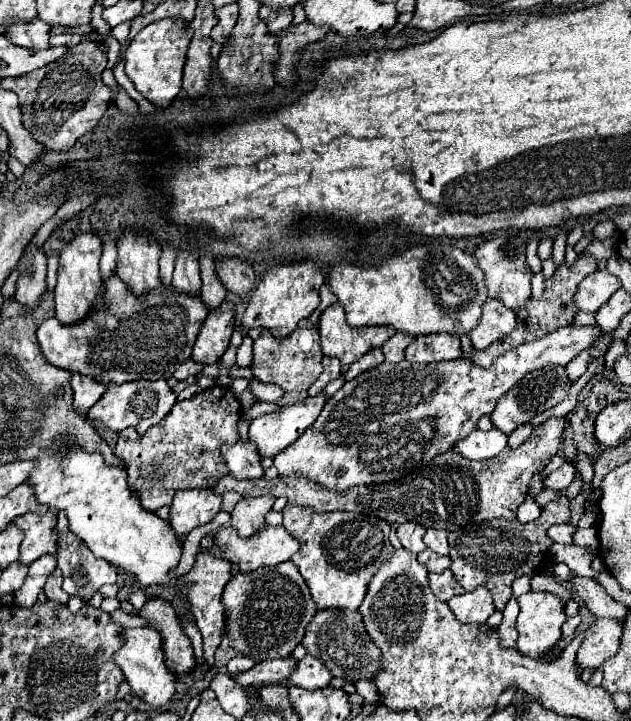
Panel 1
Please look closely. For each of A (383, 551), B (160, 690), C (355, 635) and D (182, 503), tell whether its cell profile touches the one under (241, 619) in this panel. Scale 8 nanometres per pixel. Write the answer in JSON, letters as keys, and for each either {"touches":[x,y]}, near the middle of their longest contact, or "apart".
{"A":{"touches":[305,582]},"B":"apart","C":{"touches":[311,619]},"D":"apart"}

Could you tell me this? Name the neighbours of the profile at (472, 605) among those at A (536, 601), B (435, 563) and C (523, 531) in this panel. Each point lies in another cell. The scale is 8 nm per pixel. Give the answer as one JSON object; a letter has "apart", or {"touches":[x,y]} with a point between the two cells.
{"A":"apart","B":"apart","C":{"touches":[488,591]}}

